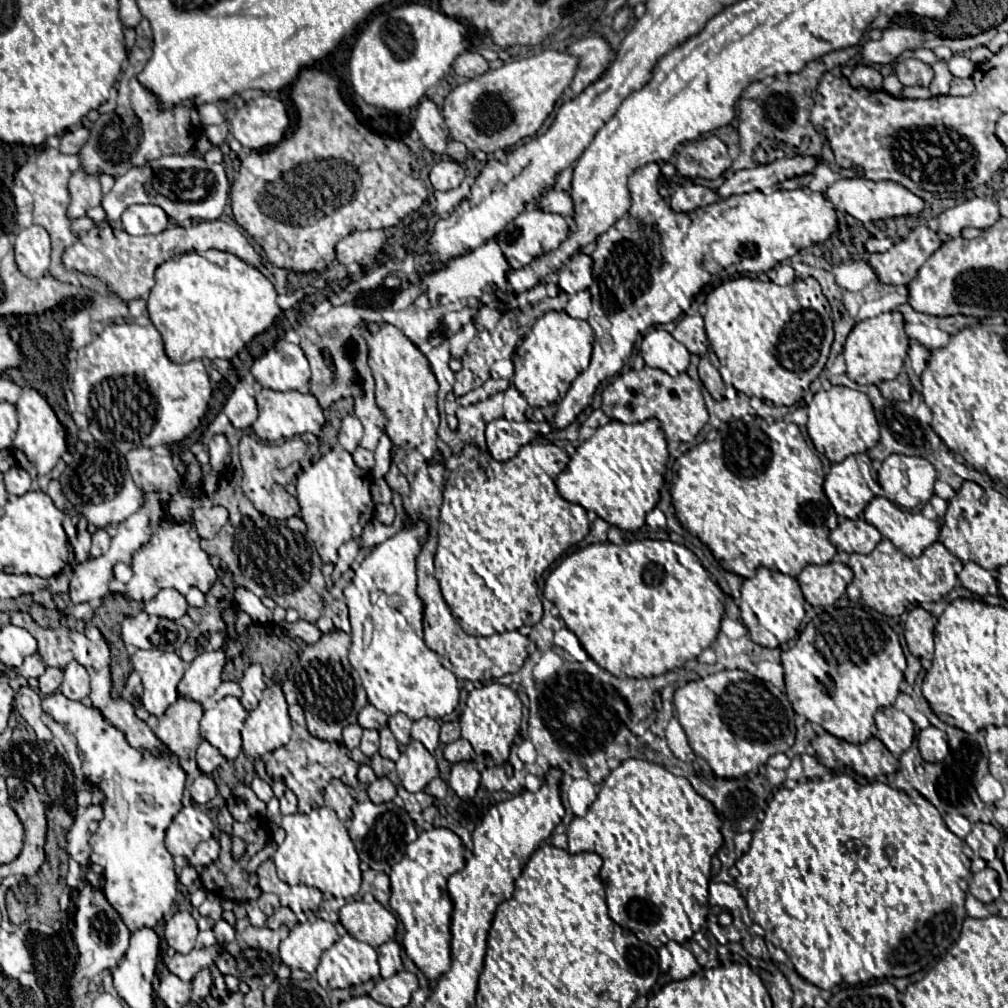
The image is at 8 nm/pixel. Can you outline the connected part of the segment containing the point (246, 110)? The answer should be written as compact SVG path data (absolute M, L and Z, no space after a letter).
M260 95L240 109L232 117L232 135L248 149L262 149L268 145L276 145L286 127L288 127L288 113L280 99Z

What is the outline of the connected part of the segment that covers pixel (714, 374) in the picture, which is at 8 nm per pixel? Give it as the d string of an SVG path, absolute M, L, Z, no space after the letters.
M709 349L704 355L700 356L700 365L698 365L698 373L700 373L700 379L704 383L704 387L708 389L708 393L716 399L716 401L722 401L724 399L724 381L720 377L719 373L720 362L715 353Z

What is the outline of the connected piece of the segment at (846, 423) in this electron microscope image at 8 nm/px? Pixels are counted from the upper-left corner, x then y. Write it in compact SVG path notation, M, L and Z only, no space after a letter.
M832 387L828 391L818 391L812 399L808 407L808 435L820 453L832 463L838 463L850 455L872 449L880 439L880 427L872 403L864 393L848 387Z

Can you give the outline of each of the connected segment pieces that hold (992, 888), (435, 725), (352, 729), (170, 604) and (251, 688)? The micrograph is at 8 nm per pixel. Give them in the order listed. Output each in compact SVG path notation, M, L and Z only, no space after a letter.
M986 867L982 871L973 874L969 883L969 892L982 903L992 903L1000 897L1001 889L998 882L998 874L993 869Z
M424 717L424 719L414 721L414 725L412 725L412 739L420 741L430 753L434 753L440 745L438 735L440 735L440 723L436 719Z
M348 725L348 727L344 727L342 735L344 735L344 745L346 745L348 749L354 749L354 747L360 745L362 727L360 727L360 725Z
M162 589L158 591L158 595L154 599L150 599L144 605L144 611L148 615L158 615L158 617L166 617L172 621L178 621L186 615L188 603L184 599L184 595L176 589Z
M250 665L246 671L244 671L244 677L240 679L240 687L244 691L242 695L242 705L248 712L254 710L260 697L262 697L262 691L266 689L266 683L264 683L264 675L262 675L262 667L260 665Z

